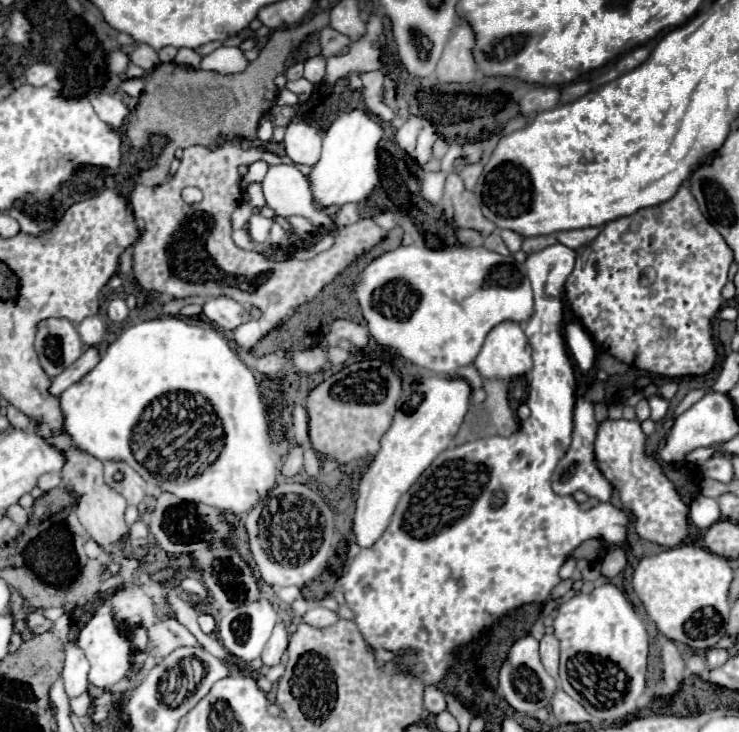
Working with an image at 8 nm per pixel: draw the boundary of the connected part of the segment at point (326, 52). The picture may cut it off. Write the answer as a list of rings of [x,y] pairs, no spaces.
[[[325,27],[325,29],[319,33],[319,41],[321,41],[321,47],[323,47],[323,57],[325,57],[325,59],[331,57],[331,55],[335,55],[335,53],[339,53],[339,51],[343,51],[343,47],[351,43],[349,37],[337,33],[337,31],[331,29],[331,27]]]

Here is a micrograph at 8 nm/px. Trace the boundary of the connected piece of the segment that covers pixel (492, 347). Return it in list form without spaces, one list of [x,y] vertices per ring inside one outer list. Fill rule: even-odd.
[[[515,321],[495,325],[475,359],[475,367],[481,377],[491,379],[527,375],[531,369],[531,345],[523,333],[523,327]]]

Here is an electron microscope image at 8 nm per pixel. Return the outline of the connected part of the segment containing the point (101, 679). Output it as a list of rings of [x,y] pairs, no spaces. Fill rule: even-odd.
[[[102,603],[95,610],[93,617],[89,619],[89,623],[79,631],[77,645],[83,649],[89,665],[91,665],[89,683],[105,689],[105,687],[113,687],[115,683],[119,683],[127,675],[127,671],[129,671],[129,651],[135,649],[135,647],[145,651],[145,647],[149,647],[149,639],[147,639],[143,627],[133,627],[131,637],[125,637],[123,631],[119,635],[119,629],[113,621],[113,614],[108,605]]]

